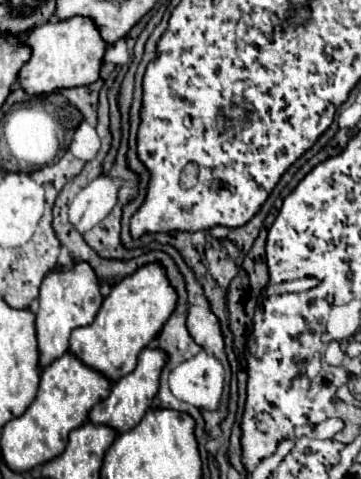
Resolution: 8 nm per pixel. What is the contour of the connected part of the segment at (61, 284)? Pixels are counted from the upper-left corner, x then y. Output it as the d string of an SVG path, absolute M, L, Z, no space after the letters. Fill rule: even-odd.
M87 261L73 263L71 269L53 269L47 273L47 277L41 283L39 293L39 311L35 319L35 331L37 331L37 343L41 353L41 369L53 363L59 355L63 355L69 349L69 335L75 327L83 327L91 323L103 303L103 295L99 291L99 277L95 269Z

